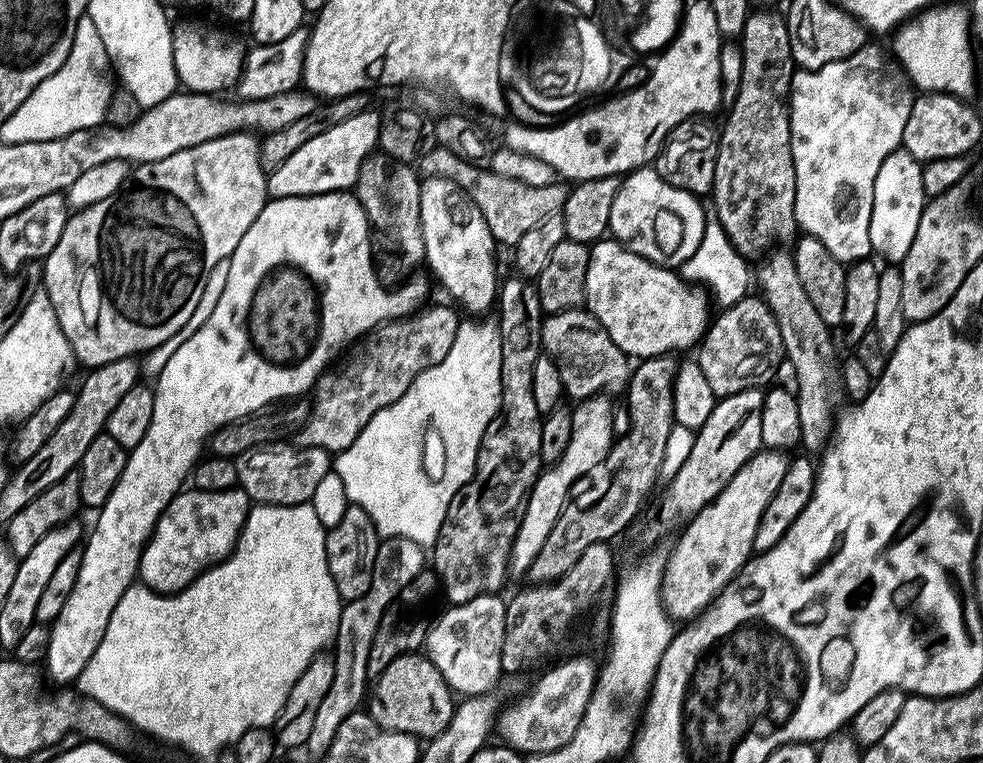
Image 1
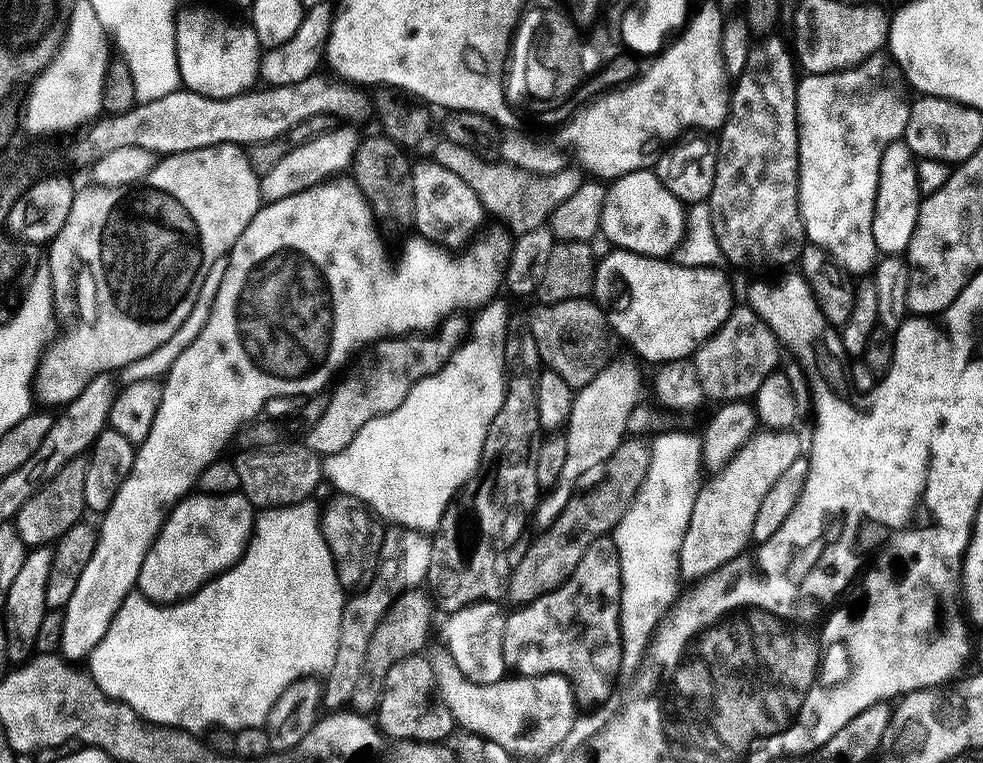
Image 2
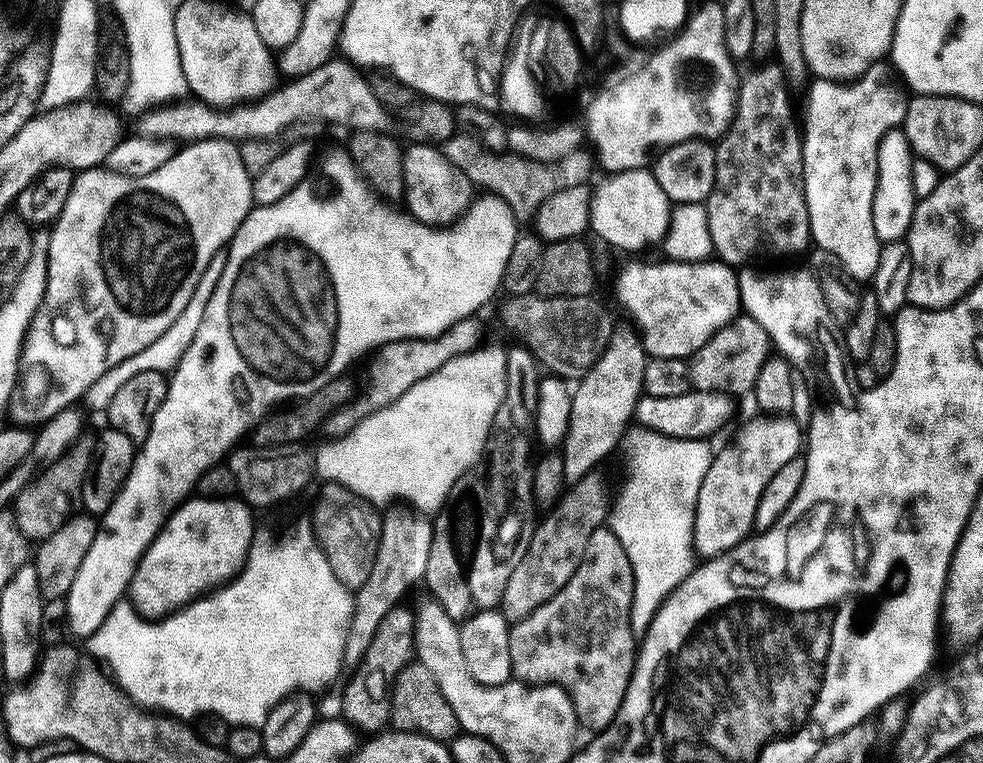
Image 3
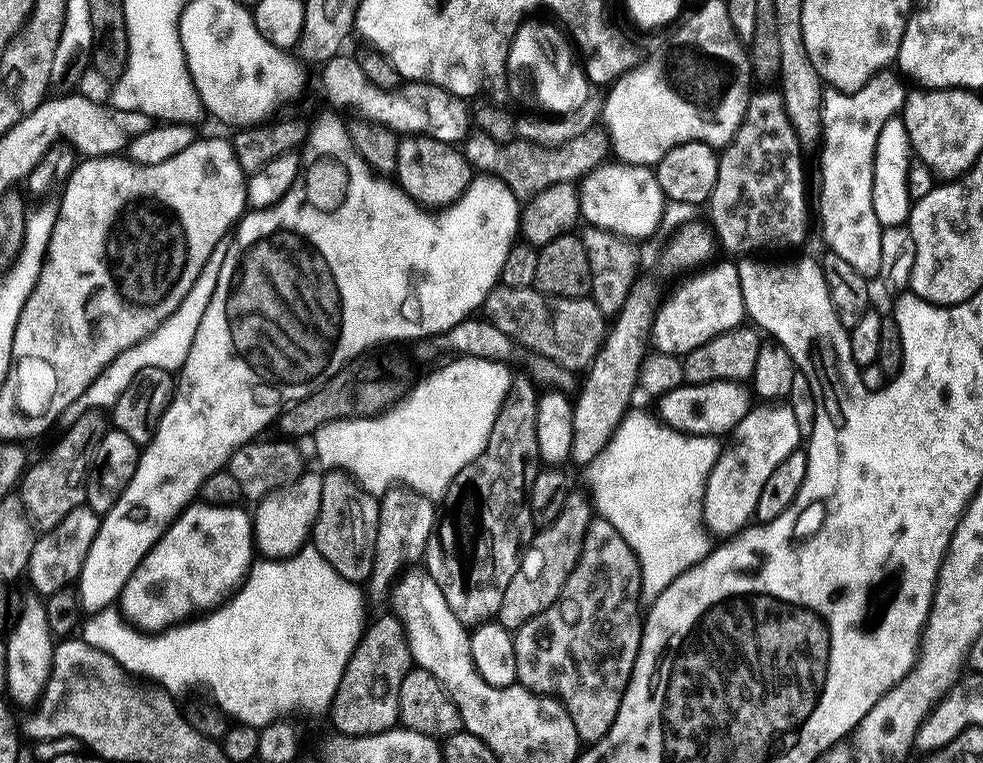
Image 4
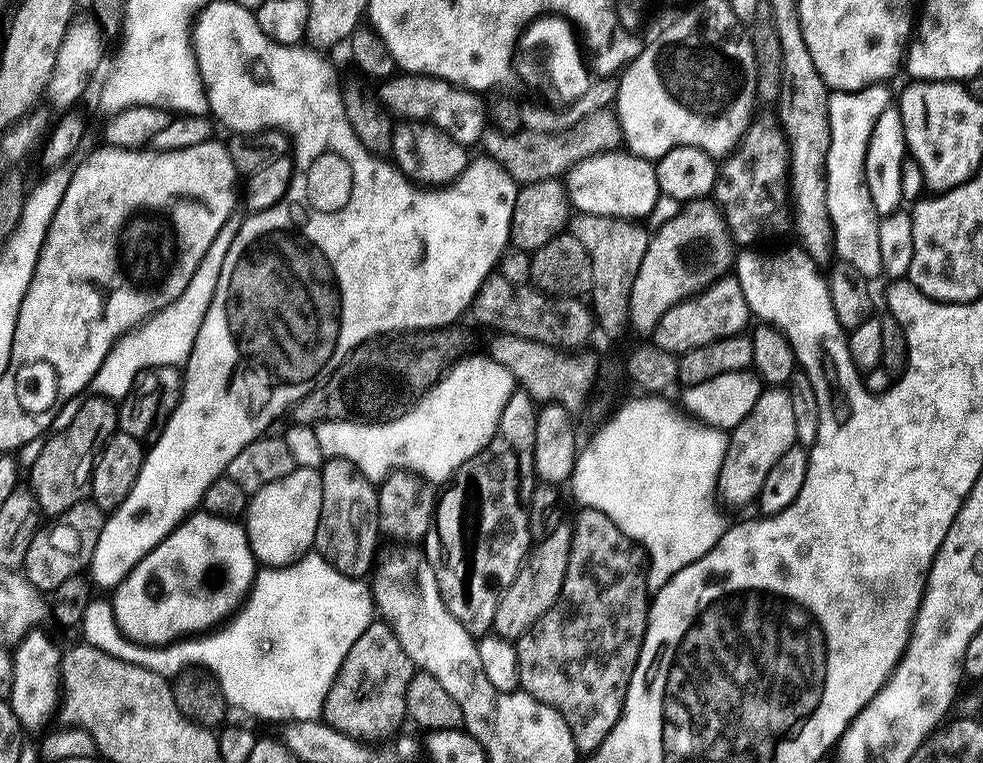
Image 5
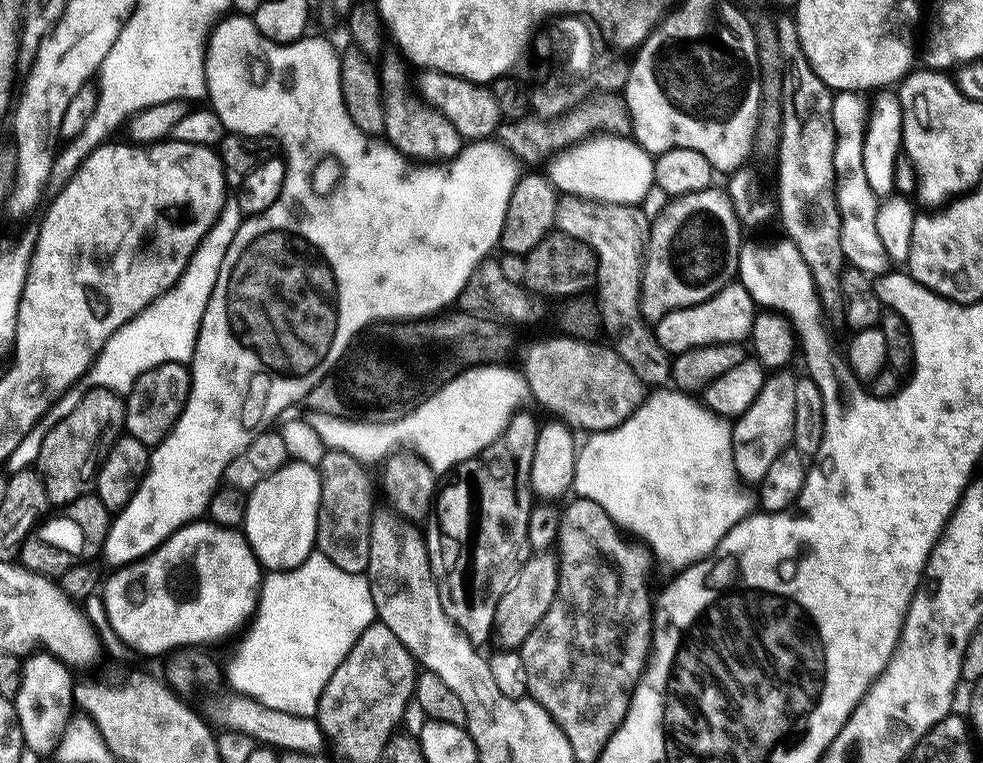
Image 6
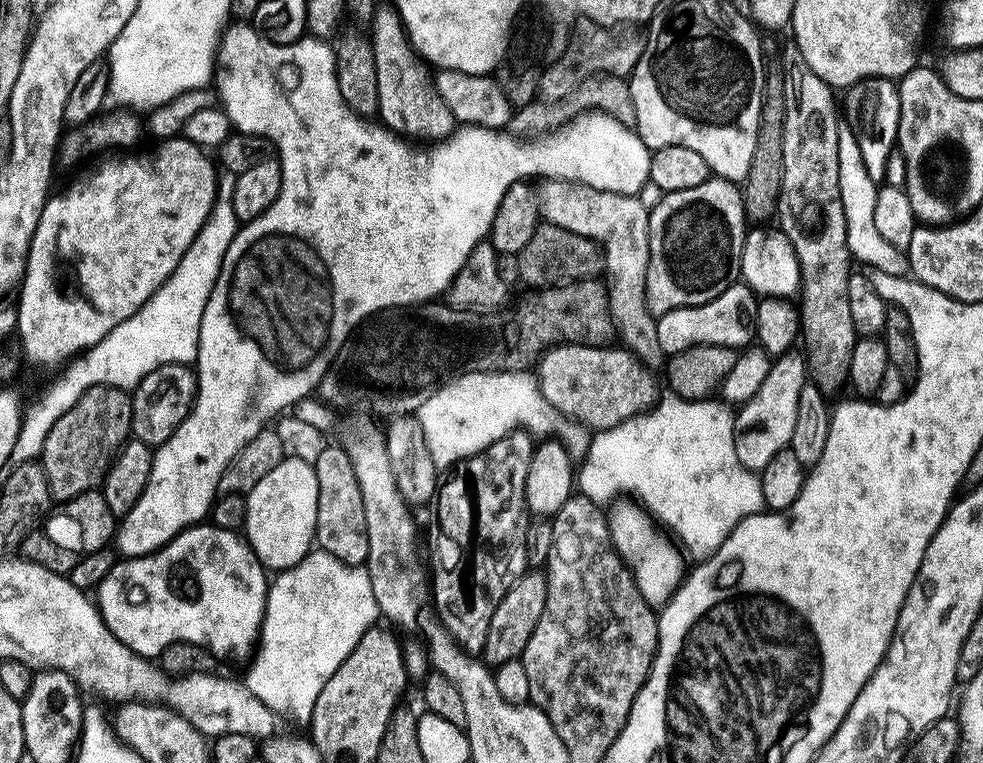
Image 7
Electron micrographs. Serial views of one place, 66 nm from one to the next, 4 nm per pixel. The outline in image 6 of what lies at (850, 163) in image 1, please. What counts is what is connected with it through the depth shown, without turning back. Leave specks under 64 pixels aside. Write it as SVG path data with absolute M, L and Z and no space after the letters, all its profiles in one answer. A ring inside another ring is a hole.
M836 92L832 97L832 117L836 131L834 170L836 171L836 206L840 211L840 241L844 259L851 267L861 268L869 274L889 271L890 261L882 242L878 239L876 210L878 198L866 182L866 166L862 166L864 131L868 129L869 101L859 92Z

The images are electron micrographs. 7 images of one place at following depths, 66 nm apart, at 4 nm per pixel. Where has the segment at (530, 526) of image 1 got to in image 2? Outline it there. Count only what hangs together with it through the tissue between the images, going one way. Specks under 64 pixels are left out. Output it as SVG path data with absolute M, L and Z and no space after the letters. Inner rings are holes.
M609 363L588 385L575 393L572 409L566 425L566 462L562 474L547 494L541 495L534 513L537 529L548 528L556 521L566 502L577 491L578 485L625 440L627 418L630 412L641 403L640 372L632 364ZM581 479L581 480L580 480ZM580 480L580 481L579 481ZM577 483L577 484L576 484ZM549 495L549 496L548 496Z

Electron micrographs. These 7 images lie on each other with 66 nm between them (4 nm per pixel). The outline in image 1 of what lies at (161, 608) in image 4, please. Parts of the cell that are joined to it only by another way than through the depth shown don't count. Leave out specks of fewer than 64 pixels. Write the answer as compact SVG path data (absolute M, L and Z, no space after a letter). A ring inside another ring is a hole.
M240 487L217 492L181 490L160 515L152 538L144 546L139 579L155 592L171 594L190 586L213 564L228 559L248 517L250 501Z

